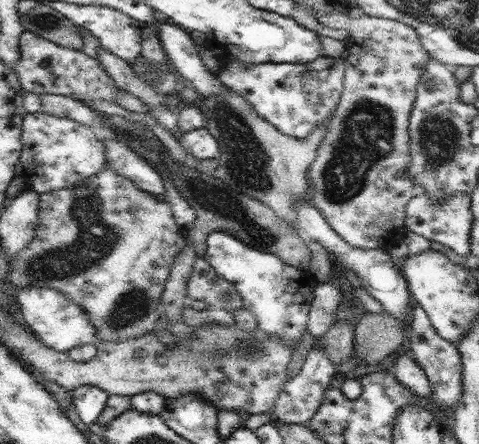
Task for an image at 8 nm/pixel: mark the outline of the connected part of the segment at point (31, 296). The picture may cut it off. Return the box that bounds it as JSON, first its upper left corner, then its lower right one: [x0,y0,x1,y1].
[16,285,98,354]

